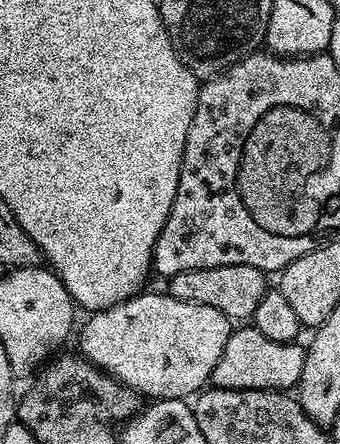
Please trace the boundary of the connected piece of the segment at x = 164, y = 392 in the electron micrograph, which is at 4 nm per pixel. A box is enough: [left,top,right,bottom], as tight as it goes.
[80,293,232,401]

